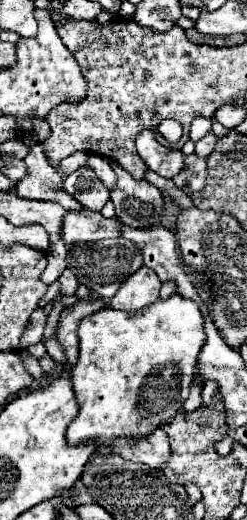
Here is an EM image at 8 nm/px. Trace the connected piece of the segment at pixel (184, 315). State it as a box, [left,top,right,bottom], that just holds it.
[68,292,206,446]

